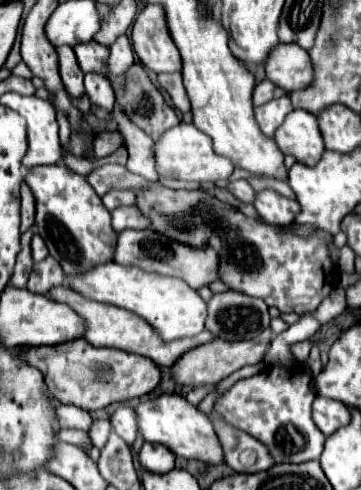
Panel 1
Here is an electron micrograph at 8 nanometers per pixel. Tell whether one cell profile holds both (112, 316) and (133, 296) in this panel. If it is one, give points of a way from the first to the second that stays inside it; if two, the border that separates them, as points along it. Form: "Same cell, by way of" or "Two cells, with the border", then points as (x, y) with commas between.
Two cells, with the border (68, 285), (93, 301), (116, 305), (141, 317), (141, 319), (144, 319), (151, 325), (163, 341), (166, 341)

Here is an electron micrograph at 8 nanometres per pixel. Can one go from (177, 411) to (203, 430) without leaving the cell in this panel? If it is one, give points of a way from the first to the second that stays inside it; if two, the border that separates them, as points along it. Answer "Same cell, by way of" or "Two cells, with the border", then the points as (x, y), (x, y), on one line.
Same cell, by way of (191, 415)

